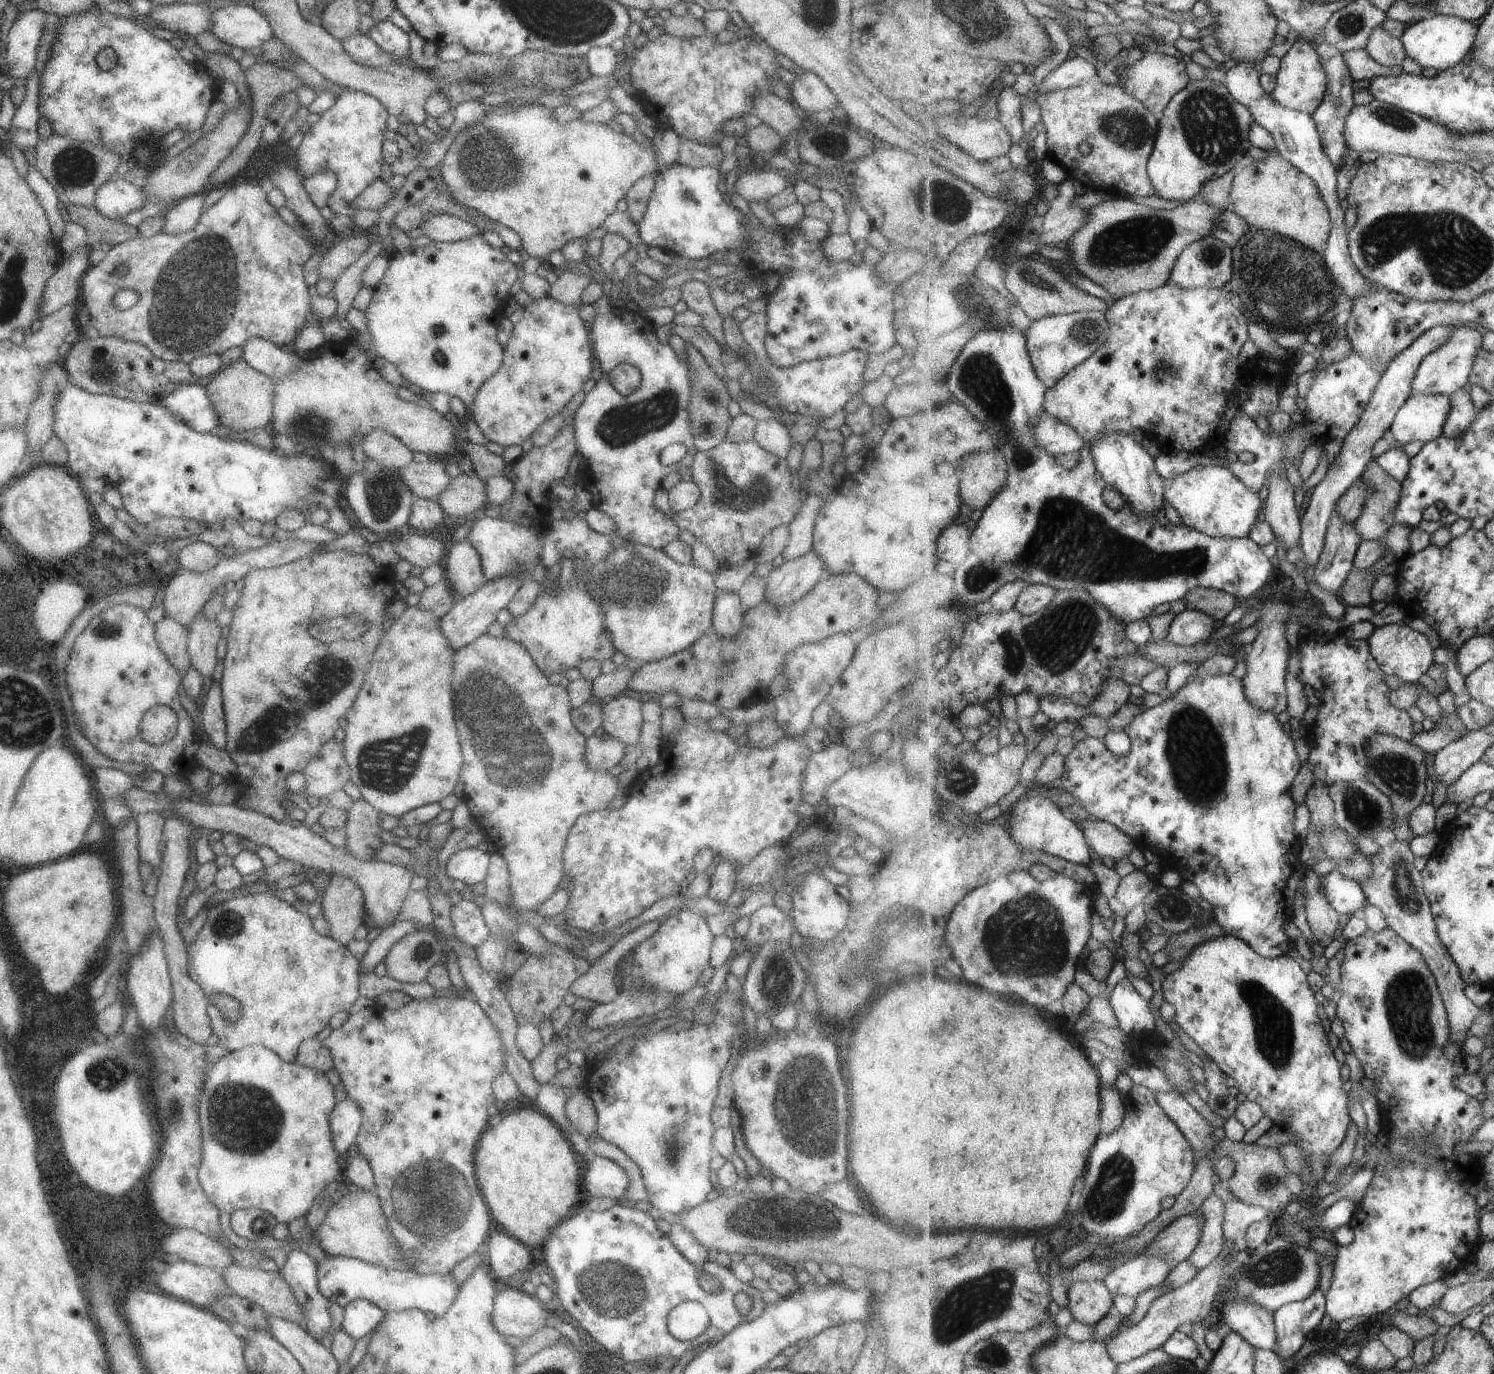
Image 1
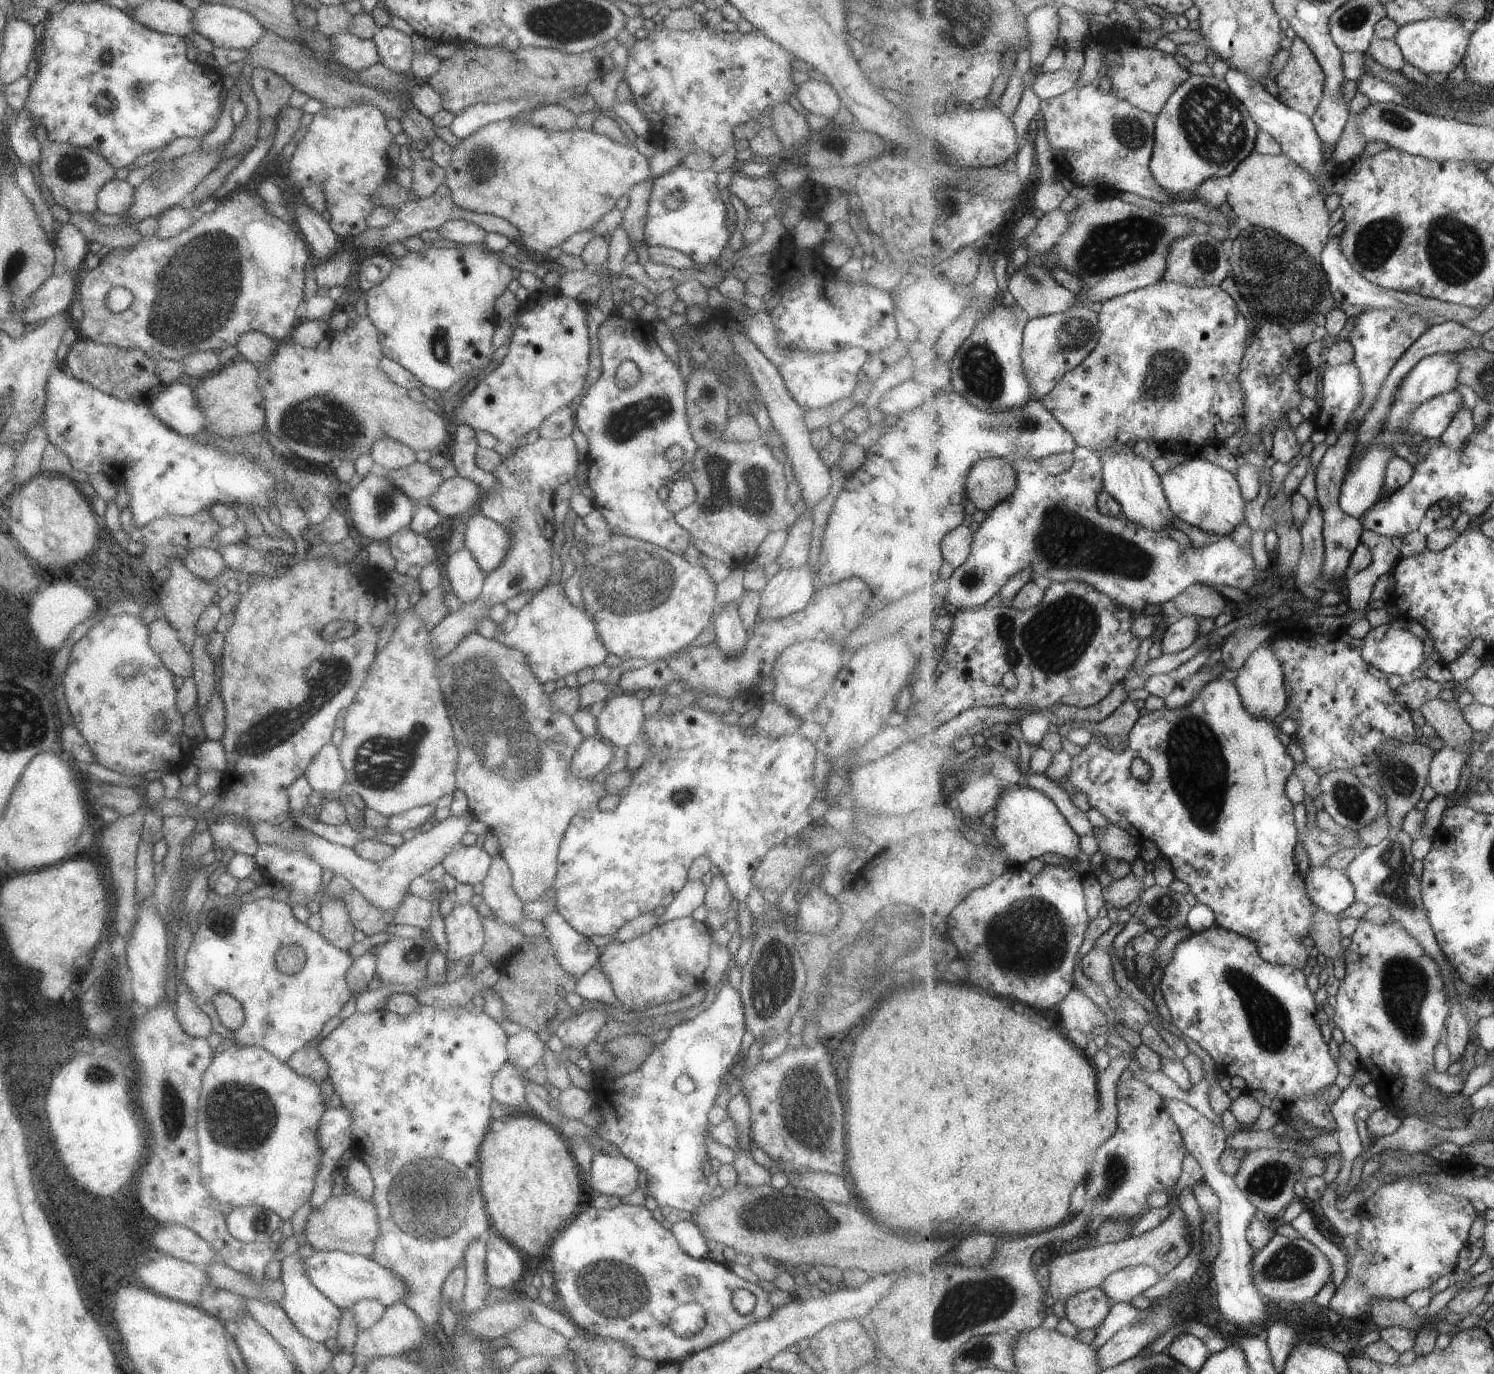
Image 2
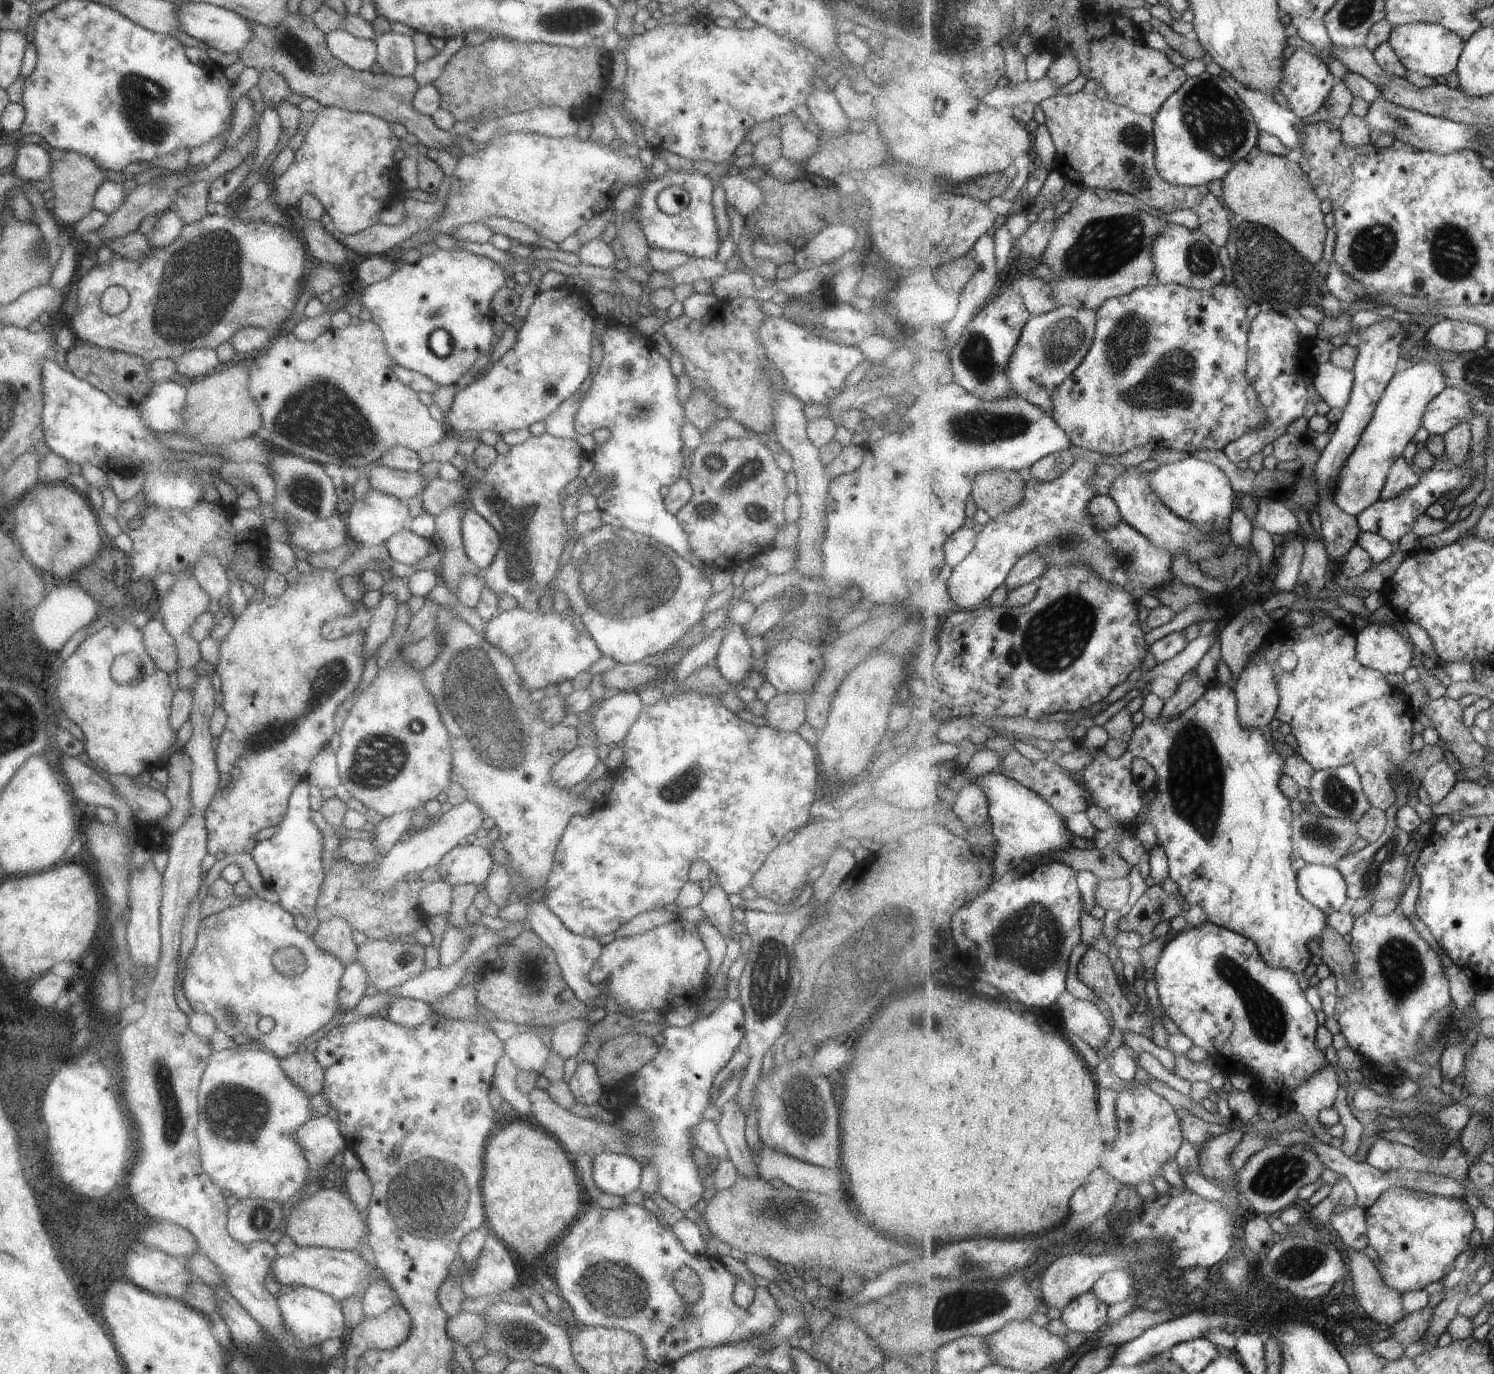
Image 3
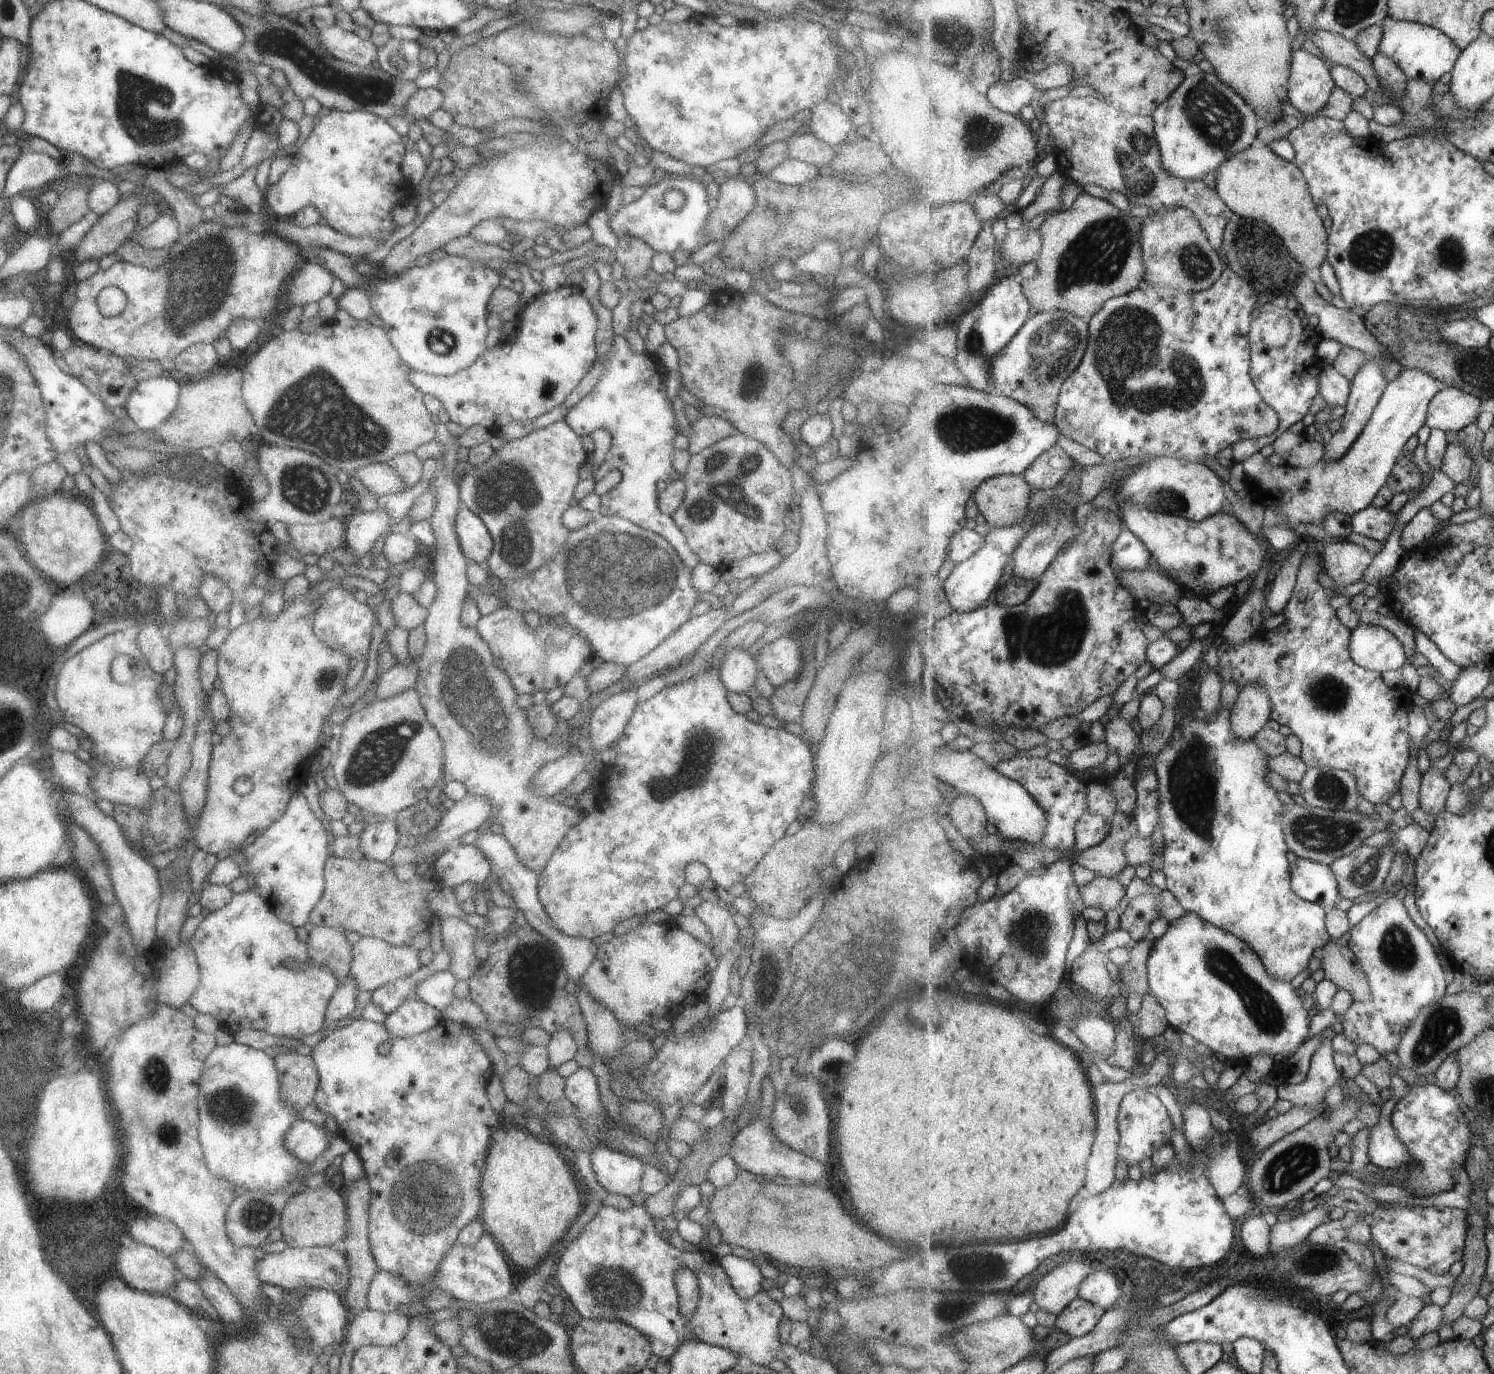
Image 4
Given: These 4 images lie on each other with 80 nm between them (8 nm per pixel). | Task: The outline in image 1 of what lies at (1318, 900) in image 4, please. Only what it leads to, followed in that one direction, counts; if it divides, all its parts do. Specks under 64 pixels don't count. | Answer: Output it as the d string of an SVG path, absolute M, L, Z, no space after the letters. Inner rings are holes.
M1334 869L1320 876L1320 887L1326 900L1339 914L1361 914L1367 895L1357 881Z

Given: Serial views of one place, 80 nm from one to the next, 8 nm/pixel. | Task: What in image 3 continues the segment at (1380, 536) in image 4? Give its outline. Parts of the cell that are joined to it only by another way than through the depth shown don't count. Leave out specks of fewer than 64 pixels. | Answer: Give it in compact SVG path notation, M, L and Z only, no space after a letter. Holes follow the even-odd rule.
M1447 454L1435 456L1433 467L1429 470L1419 470L1420 482L1417 486L1406 489L1403 494L1392 500L1380 500L1375 505L1357 516L1361 531L1368 531L1372 534L1379 534L1387 538L1389 542L1398 544L1403 536L1413 532L1415 522L1427 514L1427 508L1435 504L1440 497L1454 497L1467 490L1477 476L1477 472L1471 466L1470 456L1465 464L1457 466L1453 462L1447 462Z

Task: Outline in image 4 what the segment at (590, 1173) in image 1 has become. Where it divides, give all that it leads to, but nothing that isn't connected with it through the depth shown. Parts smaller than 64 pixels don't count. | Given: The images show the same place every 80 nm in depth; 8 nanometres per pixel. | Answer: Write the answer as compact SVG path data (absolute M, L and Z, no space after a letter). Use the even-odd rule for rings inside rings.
M595 1146L588 1154L595 1182L607 1193L629 1197L639 1193L643 1163L635 1156Z

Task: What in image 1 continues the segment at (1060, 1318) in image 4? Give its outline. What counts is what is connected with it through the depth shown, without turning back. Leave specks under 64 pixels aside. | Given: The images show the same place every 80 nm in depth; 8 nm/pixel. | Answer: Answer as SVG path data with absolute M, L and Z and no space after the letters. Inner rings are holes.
M1104 1280L1079 1281L1067 1290L1067 1306L1077 1321L1094 1327L1114 1310L1114 1297Z

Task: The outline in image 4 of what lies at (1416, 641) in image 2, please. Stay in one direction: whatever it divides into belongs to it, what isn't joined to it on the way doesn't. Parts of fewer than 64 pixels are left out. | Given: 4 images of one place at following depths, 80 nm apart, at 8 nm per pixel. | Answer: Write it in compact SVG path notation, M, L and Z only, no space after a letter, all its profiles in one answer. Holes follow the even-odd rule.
M1359 622L1352 632L1351 655L1359 666L1382 673L1401 669L1409 662L1403 644L1387 628Z

